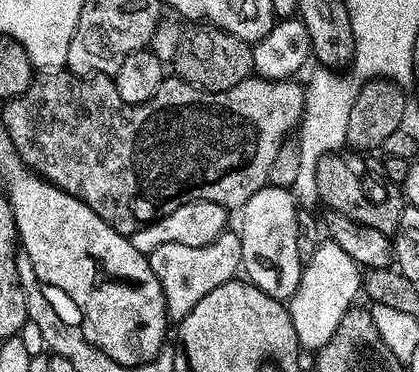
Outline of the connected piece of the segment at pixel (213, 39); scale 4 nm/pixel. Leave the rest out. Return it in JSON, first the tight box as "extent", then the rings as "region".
{"extent":[174,22,253,92],"region":[[[207,22],[189,28],[192,29],[181,35],[174,57],[175,75],[179,79],[207,92],[221,92],[238,86],[238,82],[253,75],[253,45],[249,41],[224,32],[221,28],[213,28]]]}

